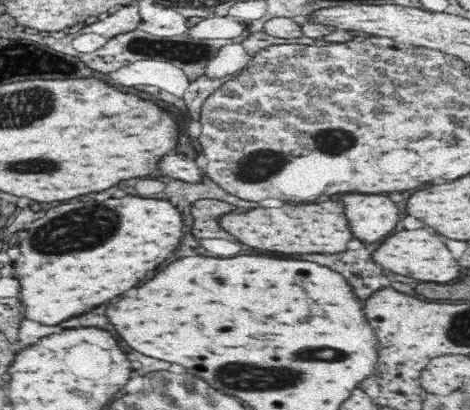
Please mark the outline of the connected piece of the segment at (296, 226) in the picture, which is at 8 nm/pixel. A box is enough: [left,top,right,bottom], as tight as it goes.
[218,201,352,253]

